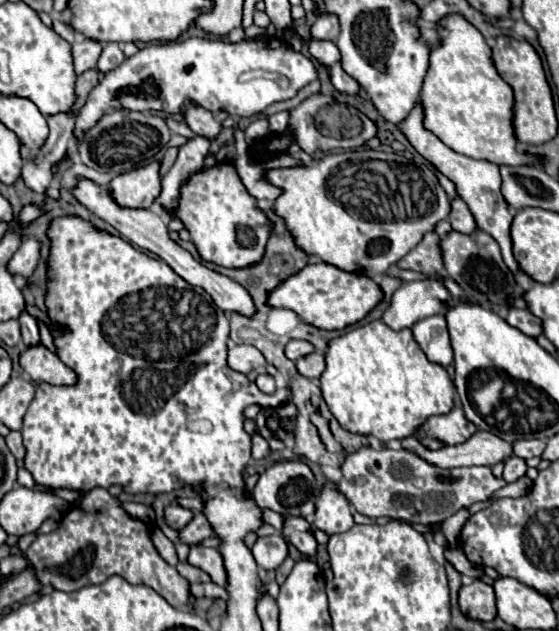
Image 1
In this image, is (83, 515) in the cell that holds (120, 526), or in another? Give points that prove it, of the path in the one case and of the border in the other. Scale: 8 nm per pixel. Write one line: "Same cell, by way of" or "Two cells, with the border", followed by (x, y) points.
Same cell, by way of (102, 518)

